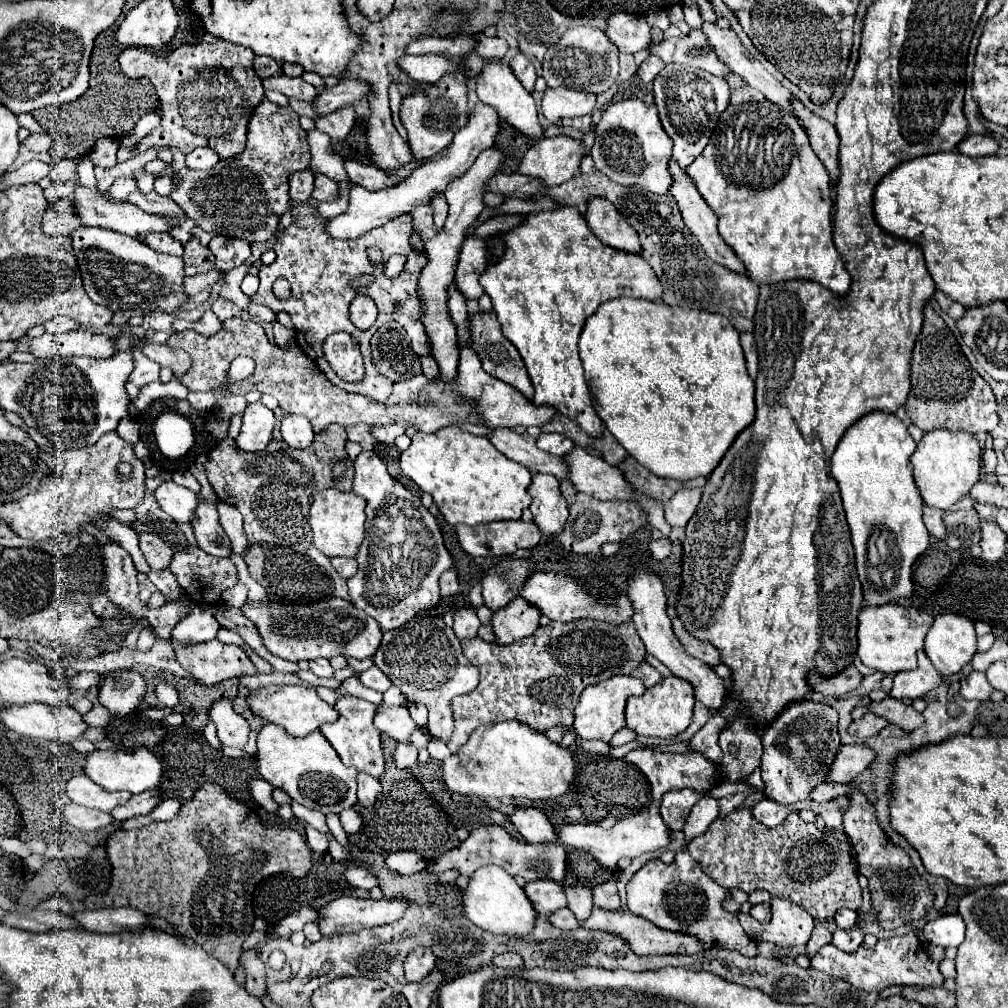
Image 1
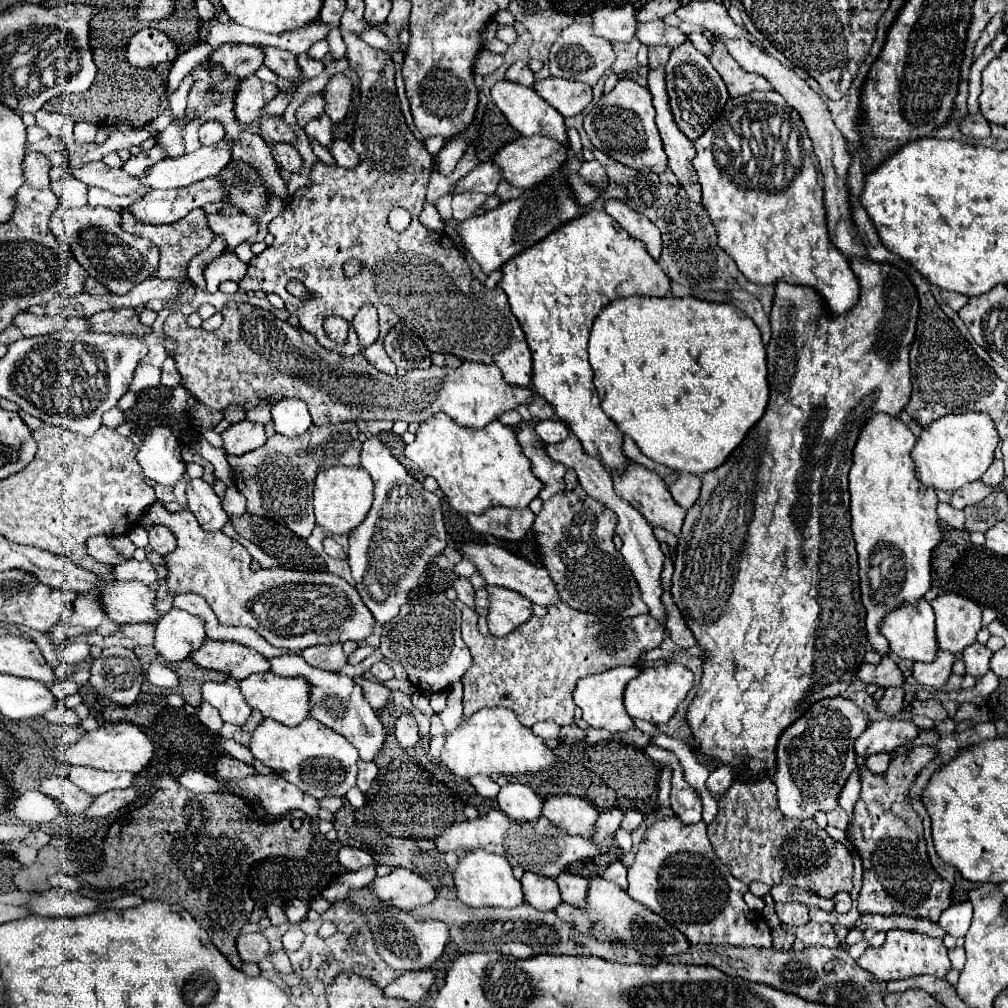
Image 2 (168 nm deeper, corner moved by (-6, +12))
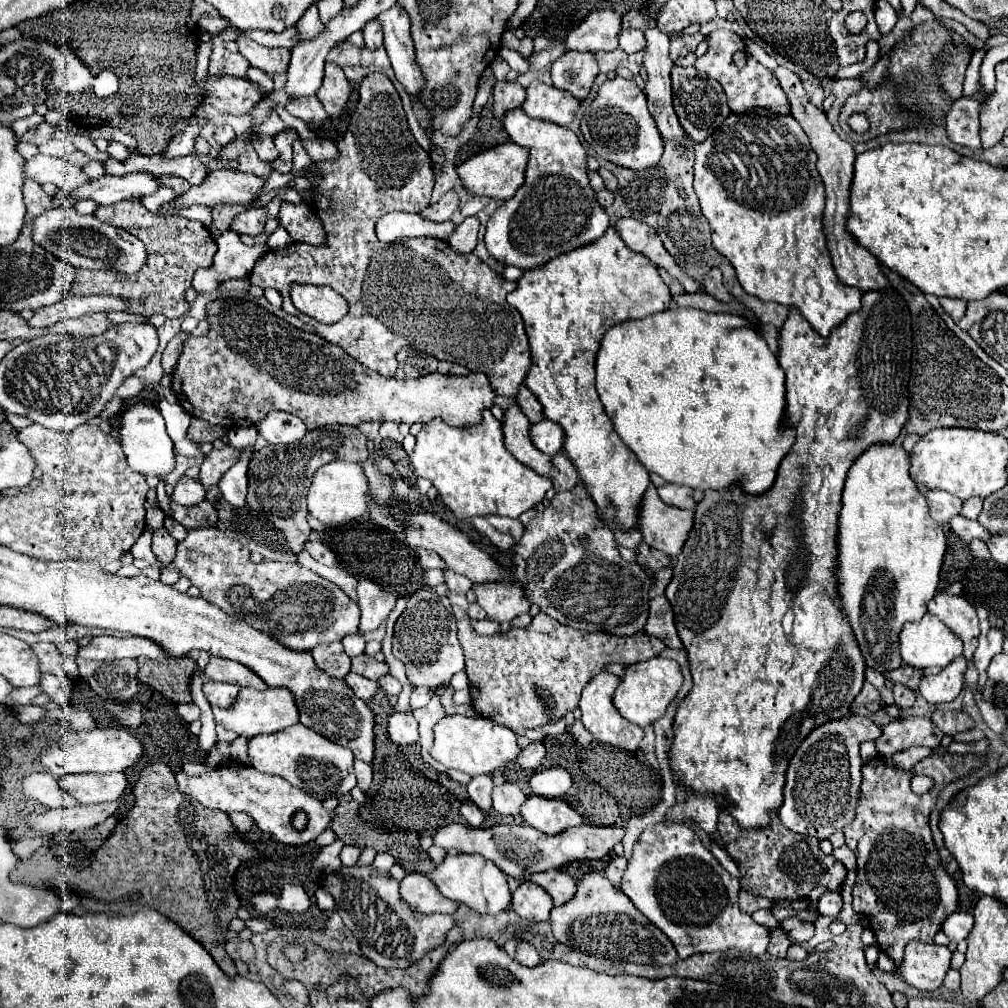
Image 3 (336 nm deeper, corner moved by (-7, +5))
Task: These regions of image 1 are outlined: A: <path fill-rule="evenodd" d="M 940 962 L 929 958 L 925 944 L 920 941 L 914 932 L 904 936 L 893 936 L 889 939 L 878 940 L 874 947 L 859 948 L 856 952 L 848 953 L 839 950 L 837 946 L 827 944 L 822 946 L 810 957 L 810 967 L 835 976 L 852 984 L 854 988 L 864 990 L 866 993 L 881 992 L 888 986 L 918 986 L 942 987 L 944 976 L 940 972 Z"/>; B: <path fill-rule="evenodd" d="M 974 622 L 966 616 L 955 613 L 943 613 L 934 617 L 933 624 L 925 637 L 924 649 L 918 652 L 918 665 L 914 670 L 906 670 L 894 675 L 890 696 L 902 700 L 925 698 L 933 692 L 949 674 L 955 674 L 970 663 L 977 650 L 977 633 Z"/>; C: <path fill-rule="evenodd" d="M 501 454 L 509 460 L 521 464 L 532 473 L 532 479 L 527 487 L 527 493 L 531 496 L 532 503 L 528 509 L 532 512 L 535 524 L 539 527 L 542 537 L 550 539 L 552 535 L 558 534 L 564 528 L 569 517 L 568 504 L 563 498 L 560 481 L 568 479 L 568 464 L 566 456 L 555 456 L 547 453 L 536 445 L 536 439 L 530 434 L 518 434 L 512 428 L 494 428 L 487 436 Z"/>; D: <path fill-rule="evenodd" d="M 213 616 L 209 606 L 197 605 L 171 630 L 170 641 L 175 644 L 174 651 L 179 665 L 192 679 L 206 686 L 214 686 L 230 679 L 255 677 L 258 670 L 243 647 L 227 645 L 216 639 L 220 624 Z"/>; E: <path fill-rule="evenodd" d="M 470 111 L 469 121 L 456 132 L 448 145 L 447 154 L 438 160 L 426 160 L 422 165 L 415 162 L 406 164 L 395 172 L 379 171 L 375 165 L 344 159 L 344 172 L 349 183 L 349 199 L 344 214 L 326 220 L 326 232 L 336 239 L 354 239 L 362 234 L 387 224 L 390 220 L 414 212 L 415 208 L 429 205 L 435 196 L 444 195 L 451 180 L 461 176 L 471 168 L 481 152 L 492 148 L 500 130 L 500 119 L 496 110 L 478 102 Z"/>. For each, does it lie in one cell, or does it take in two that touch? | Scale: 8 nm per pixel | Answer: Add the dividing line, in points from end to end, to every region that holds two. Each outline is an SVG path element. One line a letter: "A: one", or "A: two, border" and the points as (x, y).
A: one
B: two, border (924, 649), (926, 657), (944, 677)
C: two, border (532, 475), (536, 472), (550, 473), (560, 480)
D: two, border (215, 639), (201, 643), (175, 646)
E: two, border (415, 165), (402, 179), (388, 187), (367, 189), (353, 181), (350, 182)

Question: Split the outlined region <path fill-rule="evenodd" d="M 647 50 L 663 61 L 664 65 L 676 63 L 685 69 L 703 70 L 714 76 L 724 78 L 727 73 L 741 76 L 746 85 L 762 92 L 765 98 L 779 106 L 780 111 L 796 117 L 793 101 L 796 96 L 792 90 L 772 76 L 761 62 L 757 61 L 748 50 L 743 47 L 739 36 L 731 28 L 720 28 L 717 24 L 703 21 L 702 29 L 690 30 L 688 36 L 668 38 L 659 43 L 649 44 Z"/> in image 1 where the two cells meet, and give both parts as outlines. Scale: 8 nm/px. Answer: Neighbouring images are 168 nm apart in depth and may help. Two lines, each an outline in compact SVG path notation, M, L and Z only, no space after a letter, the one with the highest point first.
M703 21L702 31L707 37L707 42L709 46L711 46L712 52L717 54L719 60L730 70L730 73L741 76L744 82L746 82L746 85L752 86L756 88L756 90L759 90L759 92L762 92L769 102L779 106L780 111L796 117L793 105L796 96L793 94L792 90L784 86L778 78L772 76L766 68L764 68L761 62L753 58L750 52L743 47L739 36L737 36L731 28L724 29L717 26L716 23L711 24L711 22Z
M702 29L690 30L688 36L668 38L649 44L647 50L663 61L664 65L676 63L685 69L703 70L724 78L730 70L712 52Z

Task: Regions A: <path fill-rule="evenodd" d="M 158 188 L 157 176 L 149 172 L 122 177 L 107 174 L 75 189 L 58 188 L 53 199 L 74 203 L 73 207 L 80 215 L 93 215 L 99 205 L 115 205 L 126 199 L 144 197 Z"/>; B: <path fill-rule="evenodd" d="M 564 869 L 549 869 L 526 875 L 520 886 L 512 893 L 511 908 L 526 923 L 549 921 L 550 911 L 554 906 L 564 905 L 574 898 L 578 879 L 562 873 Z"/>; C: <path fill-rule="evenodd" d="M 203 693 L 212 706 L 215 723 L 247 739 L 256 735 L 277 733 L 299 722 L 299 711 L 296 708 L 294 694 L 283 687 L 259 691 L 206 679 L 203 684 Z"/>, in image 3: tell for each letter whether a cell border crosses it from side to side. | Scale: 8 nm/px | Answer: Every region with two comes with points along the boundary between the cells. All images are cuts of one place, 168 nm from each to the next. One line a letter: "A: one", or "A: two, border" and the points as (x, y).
A: two, border (74, 204), (83, 198), (90, 198), (98, 206)
B: two, border (523, 880), (529, 880), (538, 884), (548, 893), (554, 905)
C: two, border (239, 688), (227, 708), (212, 706)

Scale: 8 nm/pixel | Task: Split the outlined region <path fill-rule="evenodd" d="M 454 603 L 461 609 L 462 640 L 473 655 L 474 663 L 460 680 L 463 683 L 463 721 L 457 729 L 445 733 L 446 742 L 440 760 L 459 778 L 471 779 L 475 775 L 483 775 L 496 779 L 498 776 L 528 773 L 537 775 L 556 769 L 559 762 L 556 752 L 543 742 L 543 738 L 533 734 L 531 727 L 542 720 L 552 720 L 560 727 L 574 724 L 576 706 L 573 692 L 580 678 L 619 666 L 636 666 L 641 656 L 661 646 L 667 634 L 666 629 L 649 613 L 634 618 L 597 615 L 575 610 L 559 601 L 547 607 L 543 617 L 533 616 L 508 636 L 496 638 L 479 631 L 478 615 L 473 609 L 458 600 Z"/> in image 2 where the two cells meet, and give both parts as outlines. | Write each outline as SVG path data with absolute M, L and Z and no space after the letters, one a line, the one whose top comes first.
M458 600L454 603L461 609L462 640L473 655L474 662L460 680L463 683L463 721L467 721L481 709L505 707L513 710L519 722L527 728L542 720L552 720L560 727L574 724L573 714L576 706L573 692L580 678L619 666L636 666L641 656L661 646L667 634L666 629L661 627L660 622L653 619L649 613L634 618L597 615L575 610L559 601L558 604L547 607L547 613L543 617L533 616L525 625L513 630L508 636L496 638L479 631L478 615L473 609Z
M505 707L481 709L445 735L440 760L459 778L471 779L475 775L483 775L496 779L498 776L528 773L537 775L556 769L559 762L556 752L543 742L543 738L533 734L531 728L523 726L517 714Z

